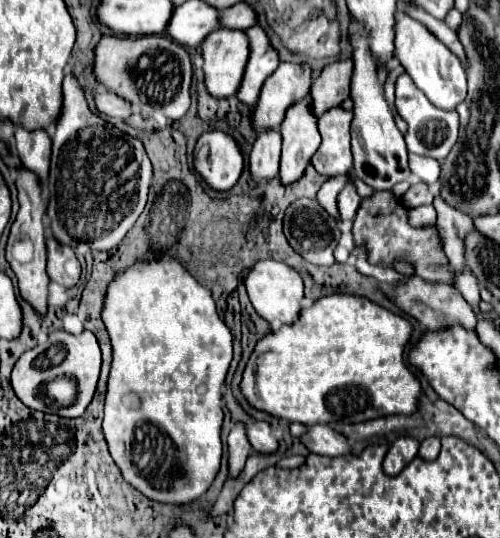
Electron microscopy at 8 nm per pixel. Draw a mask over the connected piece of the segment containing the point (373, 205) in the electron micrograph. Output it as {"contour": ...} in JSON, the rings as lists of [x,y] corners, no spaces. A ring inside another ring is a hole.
{"contour":[[[390,191],[374,193],[372,199],[364,199],[360,203],[354,225],[352,225],[352,239],[356,245],[362,245],[362,243],[368,245],[370,263],[384,261],[388,267],[392,267],[396,259],[404,259],[416,267],[418,277],[428,279],[428,281],[452,283],[452,271],[442,251],[442,243],[438,239],[436,227],[430,227],[430,229],[410,227],[408,217],[406,217],[406,207],[402,207],[402,203],[396,201]]]}

